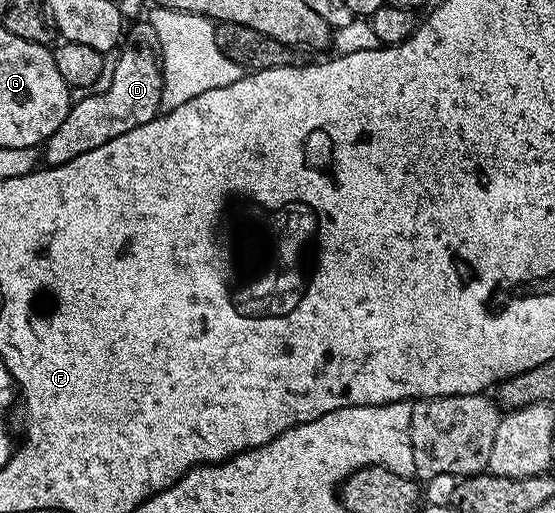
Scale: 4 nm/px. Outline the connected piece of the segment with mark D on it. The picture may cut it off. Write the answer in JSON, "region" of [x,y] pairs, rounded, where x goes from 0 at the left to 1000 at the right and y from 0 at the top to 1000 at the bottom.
{"region":[[[256,37],[236,57],[232,51],[225,58],[223,80],[234,90],[211,105],[213,121],[205,127],[198,168],[186,181],[164,179],[155,185],[164,189],[150,197],[135,195],[115,240],[108,240],[108,248],[101,248],[101,255],[94,255],[79,279],[79,314],[85,324],[119,322],[130,310],[173,287],[187,287],[187,279],[286,226],[292,212],[292,115],[286,97],[279,94],[285,84],[281,53],[274,53],[268,37]]]}

